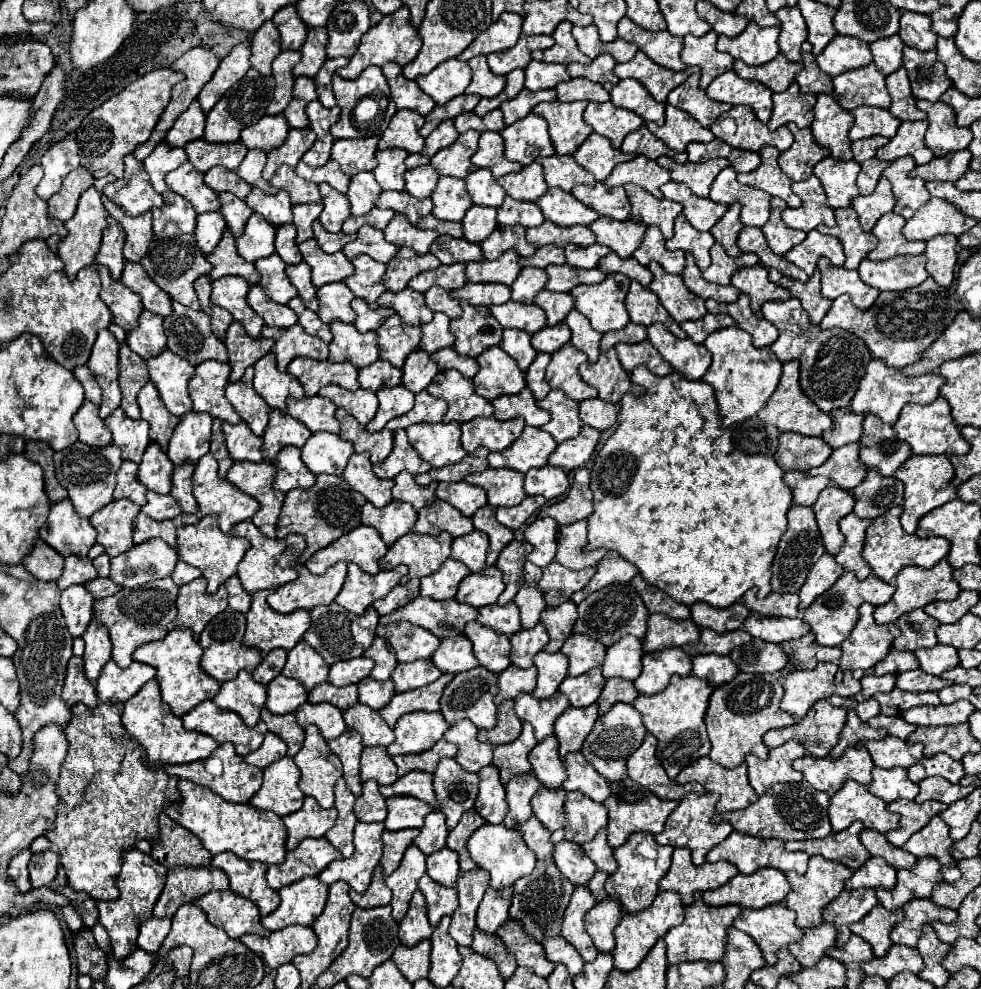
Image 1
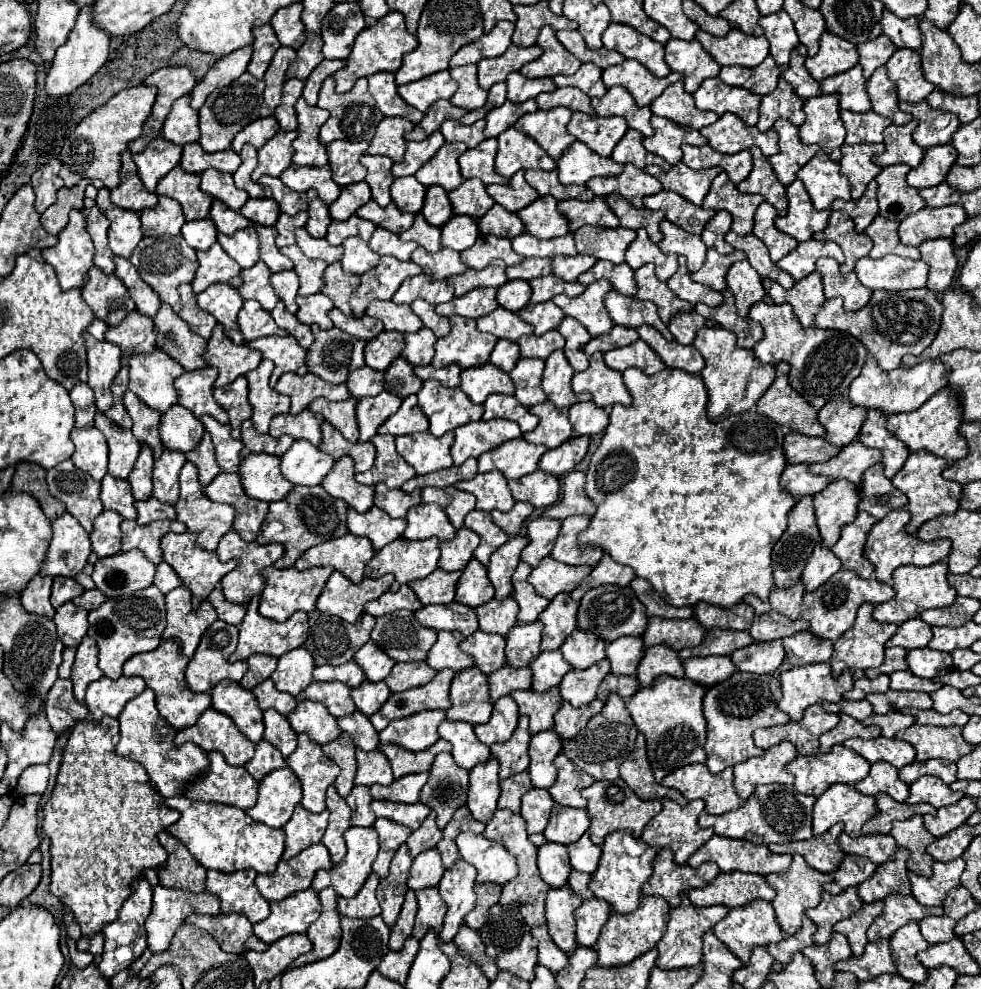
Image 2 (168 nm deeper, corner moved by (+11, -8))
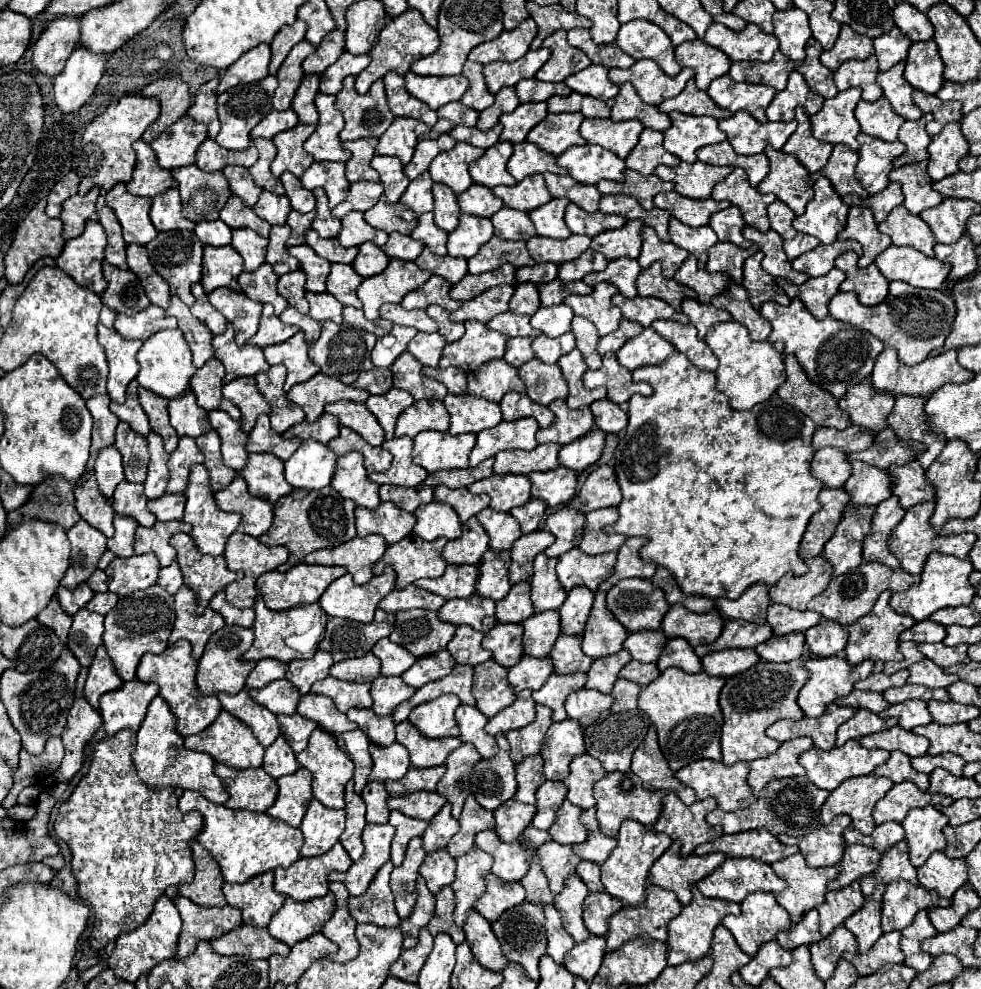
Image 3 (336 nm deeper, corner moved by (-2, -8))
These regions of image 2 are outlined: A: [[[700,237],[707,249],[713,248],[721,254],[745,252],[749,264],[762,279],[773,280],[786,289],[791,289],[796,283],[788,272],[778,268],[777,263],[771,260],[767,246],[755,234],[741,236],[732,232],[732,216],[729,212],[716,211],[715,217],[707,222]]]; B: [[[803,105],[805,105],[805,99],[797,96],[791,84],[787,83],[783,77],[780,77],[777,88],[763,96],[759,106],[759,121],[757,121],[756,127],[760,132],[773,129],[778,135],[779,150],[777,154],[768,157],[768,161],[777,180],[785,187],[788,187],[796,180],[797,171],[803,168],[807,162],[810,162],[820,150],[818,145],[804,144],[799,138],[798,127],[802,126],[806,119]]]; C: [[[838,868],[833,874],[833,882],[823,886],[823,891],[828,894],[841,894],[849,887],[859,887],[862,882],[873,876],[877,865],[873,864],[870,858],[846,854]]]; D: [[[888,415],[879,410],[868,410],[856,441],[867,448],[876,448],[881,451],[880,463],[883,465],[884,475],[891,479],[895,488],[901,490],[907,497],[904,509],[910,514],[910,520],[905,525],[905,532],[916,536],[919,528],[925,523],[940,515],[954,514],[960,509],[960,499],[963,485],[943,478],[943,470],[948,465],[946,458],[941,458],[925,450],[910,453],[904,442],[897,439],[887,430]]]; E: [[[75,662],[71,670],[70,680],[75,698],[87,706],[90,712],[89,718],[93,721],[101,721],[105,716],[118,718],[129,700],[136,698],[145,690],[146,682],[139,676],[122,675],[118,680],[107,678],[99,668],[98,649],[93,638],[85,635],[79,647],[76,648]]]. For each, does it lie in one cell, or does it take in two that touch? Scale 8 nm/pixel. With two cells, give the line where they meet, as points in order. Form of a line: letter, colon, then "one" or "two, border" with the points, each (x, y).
A: two, border (731, 230), (724, 236), (724, 239), (736, 250)
B: two, border (797, 127), (788, 119), (780, 118), (772, 128)
C: one
D: two, border (910, 453), (902, 466), (892, 478)
E: two, border (103, 674), (86, 688), (84, 702)

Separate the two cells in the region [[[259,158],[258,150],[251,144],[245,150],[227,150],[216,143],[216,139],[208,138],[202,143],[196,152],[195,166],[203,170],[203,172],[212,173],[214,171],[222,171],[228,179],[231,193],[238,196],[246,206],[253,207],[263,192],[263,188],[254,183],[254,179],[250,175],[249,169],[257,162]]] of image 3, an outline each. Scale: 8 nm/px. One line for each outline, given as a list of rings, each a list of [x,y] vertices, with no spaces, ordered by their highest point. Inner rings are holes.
[[[208,138],[196,152],[195,166],[203,172],[222,171],[225,166],[240,165],[250,169],[259,158],[258,150],[251,144],[245,150],[227,150],[216,143],[216,139]]]
[[[230,165],[222,169],[228,179],[231,193],[238,196],[246,206],[253,207],[263,192],[263,188],[254,183],[249,169],[245,166]]]

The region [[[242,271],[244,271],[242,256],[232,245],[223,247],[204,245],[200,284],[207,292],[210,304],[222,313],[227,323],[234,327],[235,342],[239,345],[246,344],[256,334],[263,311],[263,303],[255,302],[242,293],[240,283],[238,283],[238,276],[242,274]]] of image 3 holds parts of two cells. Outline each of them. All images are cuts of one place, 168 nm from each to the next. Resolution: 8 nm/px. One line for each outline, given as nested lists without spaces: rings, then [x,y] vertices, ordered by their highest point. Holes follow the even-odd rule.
[[[204,245],[200,284],[207,293],[223,287],[241,291],[238,276],[242,271],[244,271],[242,256],[232,245],[223,247]]]
[[[217,288],[207,293],[210,304],[234,327],[235,342],[244,345],[258,331],[263,303],[251,300],[242,291]]]

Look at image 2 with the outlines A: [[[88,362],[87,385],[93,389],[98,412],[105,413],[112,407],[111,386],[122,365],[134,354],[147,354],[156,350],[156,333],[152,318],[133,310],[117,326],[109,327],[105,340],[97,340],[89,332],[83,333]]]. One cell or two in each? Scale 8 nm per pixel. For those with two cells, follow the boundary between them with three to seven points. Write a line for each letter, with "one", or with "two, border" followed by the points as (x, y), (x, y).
A: two, border (105, 340), (107, 339), (118, 347), (123, 363)

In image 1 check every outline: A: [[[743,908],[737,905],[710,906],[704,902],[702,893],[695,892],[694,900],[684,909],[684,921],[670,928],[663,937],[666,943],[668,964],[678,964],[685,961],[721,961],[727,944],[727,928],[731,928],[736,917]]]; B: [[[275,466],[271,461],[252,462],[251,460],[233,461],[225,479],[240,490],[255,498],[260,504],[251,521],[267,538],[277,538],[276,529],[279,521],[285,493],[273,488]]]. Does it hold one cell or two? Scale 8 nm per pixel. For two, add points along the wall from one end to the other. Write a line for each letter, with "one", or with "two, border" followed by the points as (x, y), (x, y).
A: one
B: one

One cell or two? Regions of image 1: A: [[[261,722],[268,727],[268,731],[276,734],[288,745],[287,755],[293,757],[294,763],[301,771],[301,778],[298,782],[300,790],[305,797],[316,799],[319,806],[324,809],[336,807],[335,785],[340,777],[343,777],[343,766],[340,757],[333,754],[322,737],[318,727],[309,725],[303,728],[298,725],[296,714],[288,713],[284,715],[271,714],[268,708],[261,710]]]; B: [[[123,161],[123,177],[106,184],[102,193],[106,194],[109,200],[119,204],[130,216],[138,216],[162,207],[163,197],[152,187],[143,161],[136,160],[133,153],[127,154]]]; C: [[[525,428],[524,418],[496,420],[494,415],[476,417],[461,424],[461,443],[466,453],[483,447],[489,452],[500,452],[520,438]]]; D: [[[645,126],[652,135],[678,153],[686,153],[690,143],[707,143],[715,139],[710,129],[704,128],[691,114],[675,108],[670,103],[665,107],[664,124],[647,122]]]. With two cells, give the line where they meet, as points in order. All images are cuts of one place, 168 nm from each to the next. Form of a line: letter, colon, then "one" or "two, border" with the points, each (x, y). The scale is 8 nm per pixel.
A: two, border (304, 729), (304, 738), (301, 746), (292, 756)
B: one
C: one
D: one

